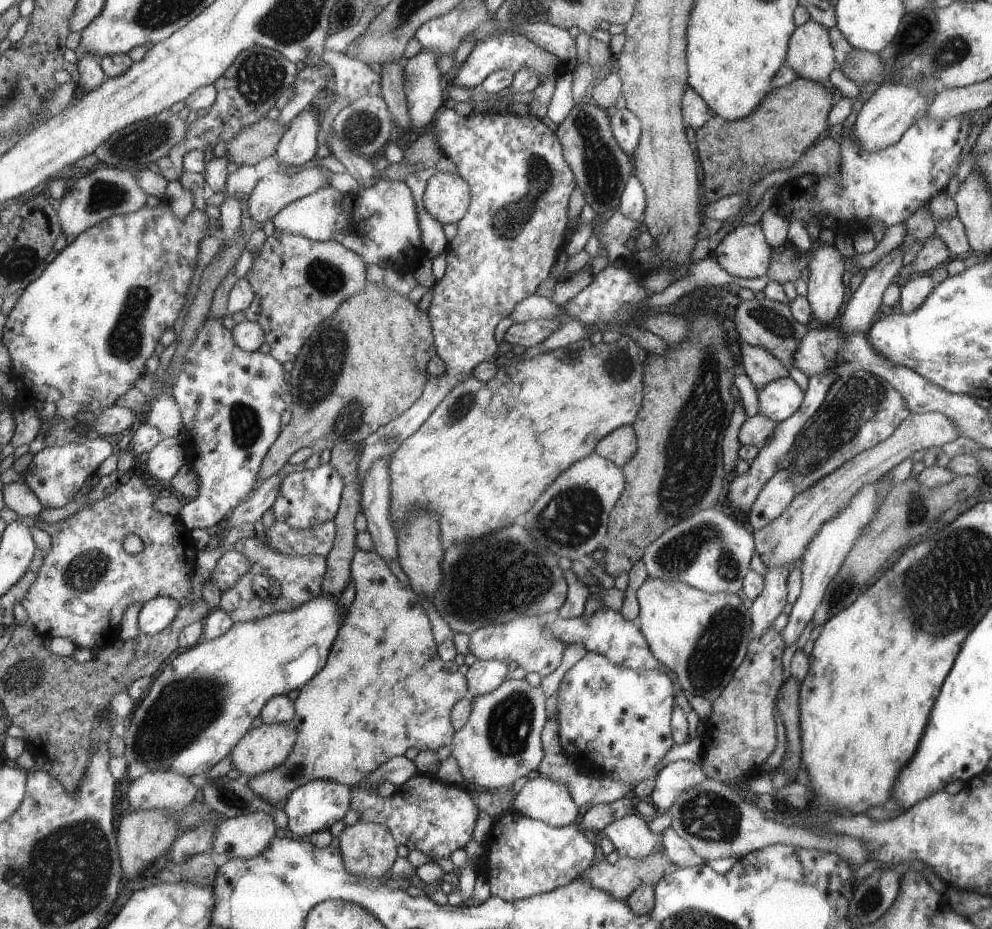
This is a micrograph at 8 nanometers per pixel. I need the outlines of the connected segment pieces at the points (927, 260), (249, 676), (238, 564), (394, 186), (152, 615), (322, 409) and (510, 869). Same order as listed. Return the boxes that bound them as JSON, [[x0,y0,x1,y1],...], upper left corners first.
[[892,236,949,288],[124,594,347,782],[207,548,251,592],[271,178,425,275],[139,595,181,635],[260,280,436,480],[482,808,595,902]]

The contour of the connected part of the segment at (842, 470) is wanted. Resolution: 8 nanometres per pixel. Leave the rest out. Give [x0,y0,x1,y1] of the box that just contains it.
[754,412,957,569]

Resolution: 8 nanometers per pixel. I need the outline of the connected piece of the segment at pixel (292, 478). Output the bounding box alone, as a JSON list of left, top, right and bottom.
[272,463,344,529]

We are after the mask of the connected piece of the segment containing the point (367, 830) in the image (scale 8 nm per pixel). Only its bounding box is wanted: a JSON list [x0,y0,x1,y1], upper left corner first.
[338,821,397,876]

